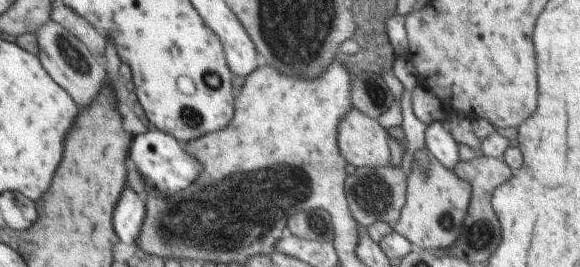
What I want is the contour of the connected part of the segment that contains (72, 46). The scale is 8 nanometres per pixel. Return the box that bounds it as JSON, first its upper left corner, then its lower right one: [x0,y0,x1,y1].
[35,20,105,106]

